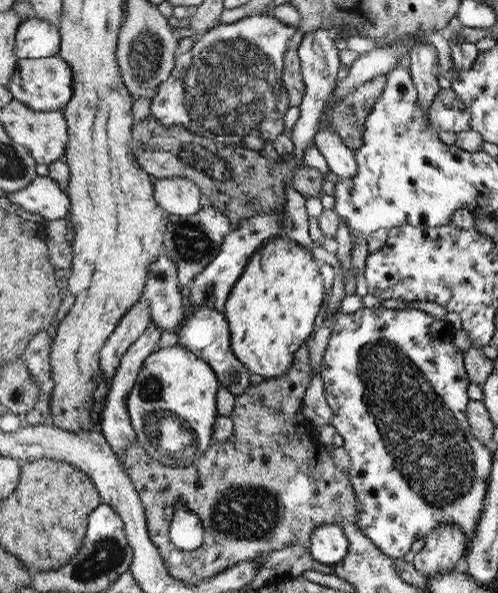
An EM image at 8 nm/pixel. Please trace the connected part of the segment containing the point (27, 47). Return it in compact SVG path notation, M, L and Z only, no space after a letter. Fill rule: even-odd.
M33 18L24 21L17 34L17 54L20 59L44 59L61 55L61 27L49 20Z

